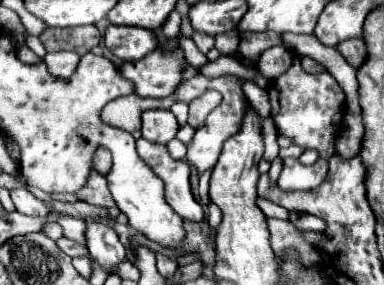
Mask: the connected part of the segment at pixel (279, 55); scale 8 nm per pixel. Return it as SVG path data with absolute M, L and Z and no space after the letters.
M275 45L259 55L259 61L255 69L269 81L273 83L279 75L283 75L291 67L291 51L285 49L283 45Z

